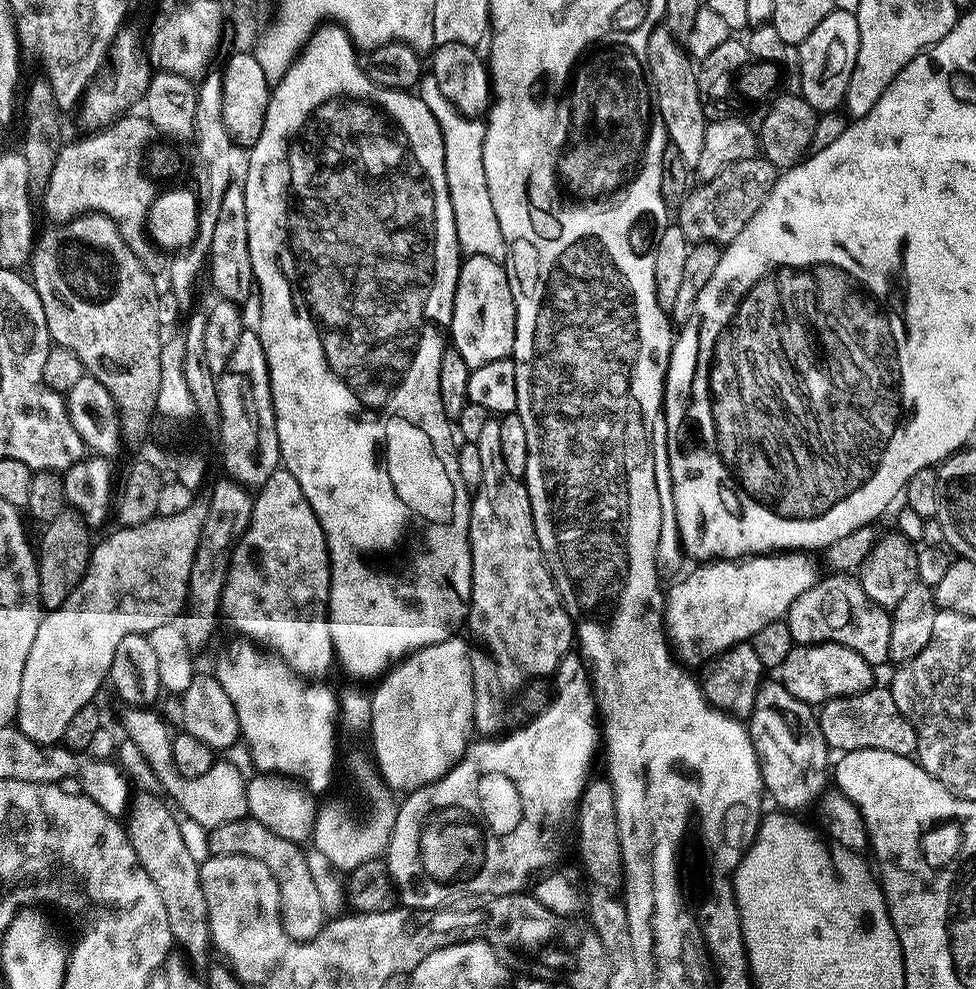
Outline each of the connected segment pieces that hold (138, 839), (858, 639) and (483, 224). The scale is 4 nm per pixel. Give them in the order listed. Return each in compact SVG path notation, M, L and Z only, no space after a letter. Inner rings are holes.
M137 791L126 813L126 831L128 841L134 846L134 854L138 854L140 865L146 874L150 874L154 886L158 886L158 894L162 894L166 918L170 918L173 941L179 947L180 944L184 947L183 955L193 965L206 963L208 948L210 952L213 942L208 925L206 894L202 890L200 877L201 863L195 861L186 850L180 824L175 820L175 811L171 807L168 809L154 793Z
M828 574L817 579L806 594L799 596L790 606L786 623L793 641L801 644L841 644L866 658L866 662L879 666L888 660L892 617L879 608L862 590L859 579L848 574Z
M430 74L425 75L418 85L418 95L426 106L430 106L430 114L438 122L438 130L442 130L444 143L444 165L446 166L446 182L450 190L450 206L454 206L455 230L461 251L468 256L488 257L503 263L507 259L507 248L502 238L501 227L498 226L497 215L494 214L494 202L490 202L490 186L486 186L486 166L482 166L482 150L486 138L486 124L483 119L462 115L446 98L440 89L440 83Z

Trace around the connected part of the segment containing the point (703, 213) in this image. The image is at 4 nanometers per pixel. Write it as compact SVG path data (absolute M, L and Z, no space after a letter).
M763 156L743 159L719 171L712 179L696 185L678 205L678 223L689 242L711 242L723 246L740 233L742 226L762 206L776 181L778 170Z

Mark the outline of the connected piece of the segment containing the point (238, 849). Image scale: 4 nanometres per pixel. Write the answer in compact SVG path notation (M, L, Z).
M254 819L228 822L211 829L208 833L209 846L217 856L249 856L258 858L262 866L270 866L270 874L278 882L280 891L280 916L284 920L284 929L295 940L312 940L323 930L326 913L322 906L310 867L307 865L306 852L299 843L287 841Z

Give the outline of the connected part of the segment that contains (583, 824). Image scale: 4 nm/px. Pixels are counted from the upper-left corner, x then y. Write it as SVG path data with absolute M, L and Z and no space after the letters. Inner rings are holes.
M606 778L589 779L580 795L580 806L576 809L574 837L580 847L580 864L592 884L616 890L624 883L624 863L618 838L618 818L614 810L612 784Z

